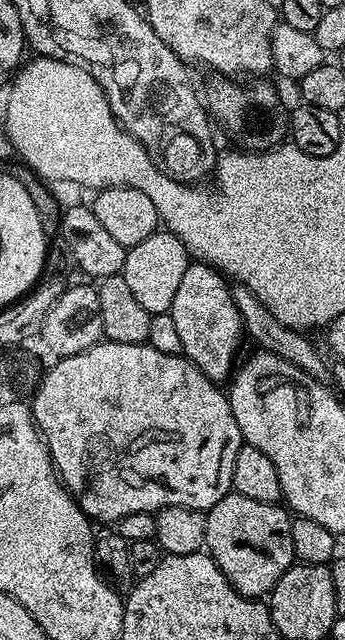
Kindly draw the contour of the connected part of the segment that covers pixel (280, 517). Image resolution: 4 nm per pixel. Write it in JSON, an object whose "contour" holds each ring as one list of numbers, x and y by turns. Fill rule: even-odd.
{"contour":[[229,493,206,512,204,547,239,595,260,599,272,592,282,573,289,571,296,559,290,537,292,521,293,516,283,506]]}

